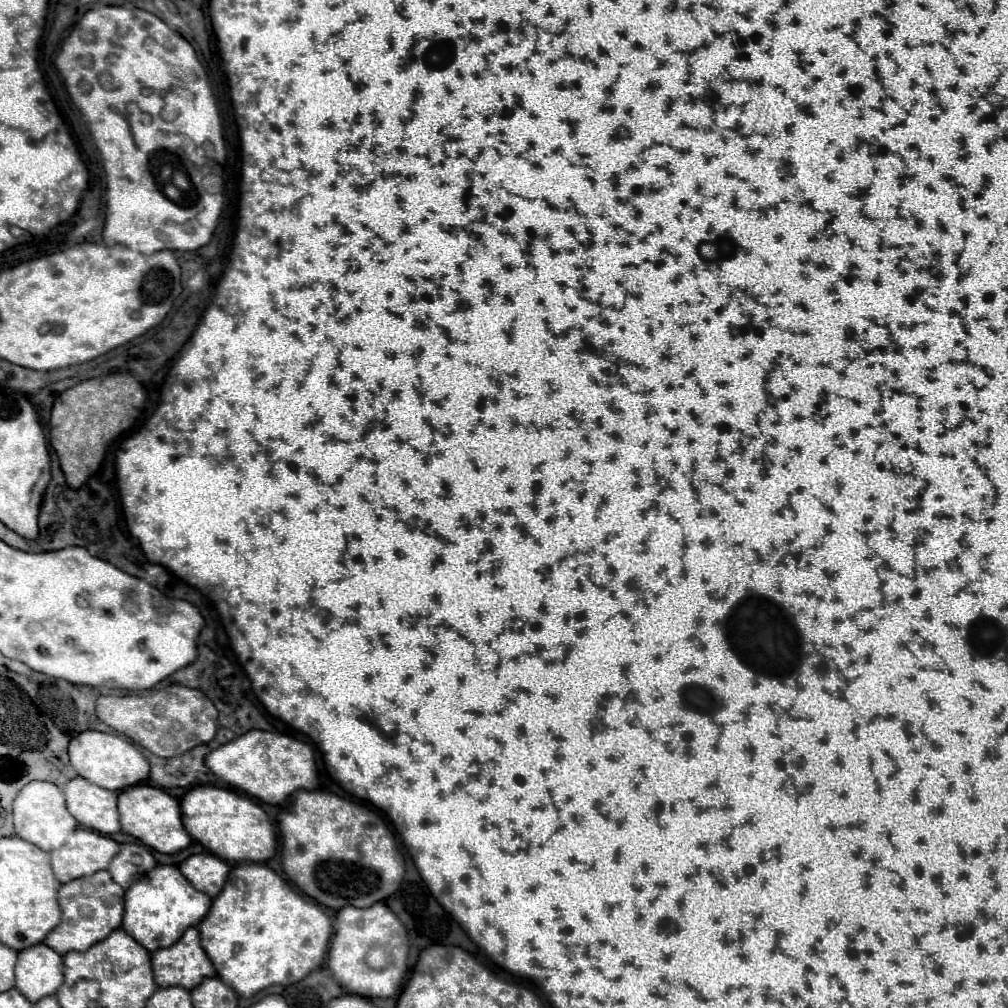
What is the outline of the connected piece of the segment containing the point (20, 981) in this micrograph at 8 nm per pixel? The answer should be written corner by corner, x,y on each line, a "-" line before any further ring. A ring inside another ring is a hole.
38,943
18,951
16,963
16,987
36,1003
46,995
54,995
64,981
62,955
50,949
46,943

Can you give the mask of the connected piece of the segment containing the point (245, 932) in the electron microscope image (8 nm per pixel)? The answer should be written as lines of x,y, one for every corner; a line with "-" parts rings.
262,863
236,865
198,925
200,941
218,977
238,995
252,997
270,985
292,985
318,969
332,935
330,917

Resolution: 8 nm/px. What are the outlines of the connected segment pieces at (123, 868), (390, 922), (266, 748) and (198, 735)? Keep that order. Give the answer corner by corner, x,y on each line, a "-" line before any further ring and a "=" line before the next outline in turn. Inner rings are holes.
124,843
120,853
112,859
108,871
110,871
112,879
126,889
126,885
130,883
132,877
142,875
144,871
148,871
154,865
156,865
156,859
144,845
=
378,901
366,909
342,907
337,911
333,924
334,936
328,949
328,967
338,985
348,993
356,993
368,999
396,996
408,972
409,938
400,919
386,907
386,903
-
374,947
384,949
386,957
392,957
392,961
388,961
382,969
372,969
366,961
=
260,729
248,731
246,735
240,735
234,741
214,749
206,757
206,765
220,781
270,805
284,801
298,789
316,789
316,763
312,747
282,733
=
170,685
160,691
150,691
144,695
124,695
124,697
98,697
96,701
98,719
104,721
114,731
126,735
134,743
152,751
158,757
176,757
188,749
208,743
216,735
218,711
198,689
184,685

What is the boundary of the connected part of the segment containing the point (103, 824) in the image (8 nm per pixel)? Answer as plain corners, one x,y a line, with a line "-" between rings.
74,777
64,785
66,807
74,819
92,831
112,835
120,831
116,793
88,783
84,777

